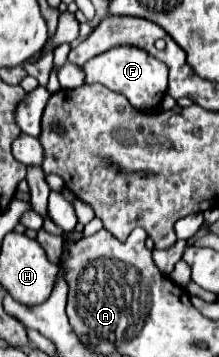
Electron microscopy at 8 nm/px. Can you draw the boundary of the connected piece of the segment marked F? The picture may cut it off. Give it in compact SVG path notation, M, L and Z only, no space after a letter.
M122 46L122 48L112 48L92 60L88 60L82 66L84 72L84 82L86 84L102 84L114 92L124 94L134 108L144 108L144 110L154 110L160 106L166 86L168 86L168 68L146 54L144 50Z

